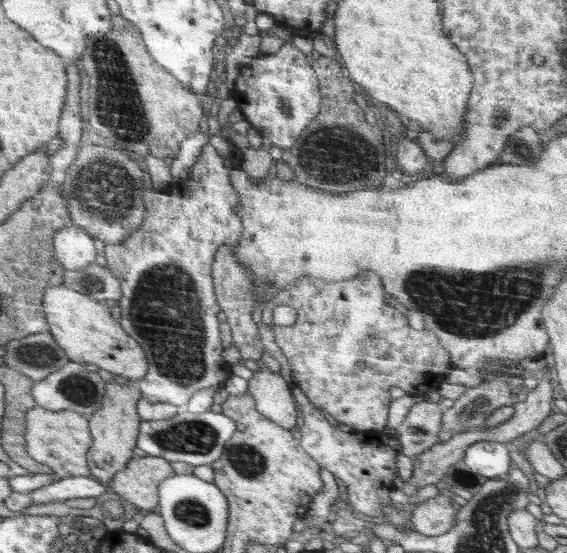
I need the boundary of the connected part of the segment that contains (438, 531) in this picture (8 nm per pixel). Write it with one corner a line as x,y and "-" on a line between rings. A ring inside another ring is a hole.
439,493
413,513
410,526
426,537
438,537
448,533
449,529
457,524
456,512
458,511
452,507
450,499
446,499
446,496

